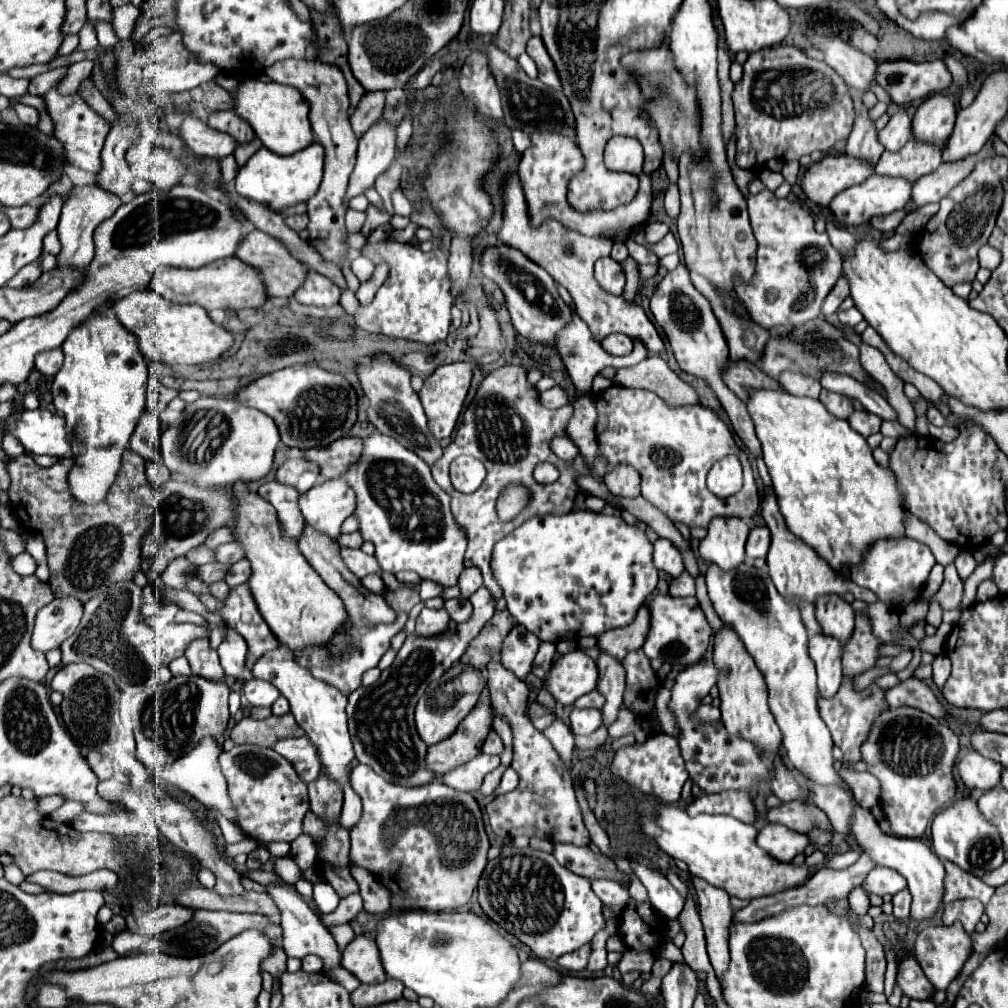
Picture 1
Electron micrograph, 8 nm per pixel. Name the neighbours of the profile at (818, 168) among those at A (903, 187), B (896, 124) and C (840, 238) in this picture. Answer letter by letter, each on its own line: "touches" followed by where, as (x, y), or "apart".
A: touches (849, 187)
B: apart
C: apart

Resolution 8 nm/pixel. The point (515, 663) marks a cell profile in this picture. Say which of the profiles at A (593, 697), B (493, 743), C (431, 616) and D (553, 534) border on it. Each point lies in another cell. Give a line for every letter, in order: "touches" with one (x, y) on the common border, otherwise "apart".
A: apart
B: apart
C: apart
D: touches (529, 631)

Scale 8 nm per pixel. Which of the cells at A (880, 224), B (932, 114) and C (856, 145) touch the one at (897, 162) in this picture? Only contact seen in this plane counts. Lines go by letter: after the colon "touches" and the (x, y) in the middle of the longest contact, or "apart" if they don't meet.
A: apart
B: touches (928, 142)
C: touches (878, 158)

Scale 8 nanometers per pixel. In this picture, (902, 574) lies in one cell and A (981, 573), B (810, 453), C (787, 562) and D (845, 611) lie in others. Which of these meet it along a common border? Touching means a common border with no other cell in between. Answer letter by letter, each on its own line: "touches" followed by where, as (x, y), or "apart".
A: apart
B: touches (873, 545)
C: touches (865, 588)
D: apart

